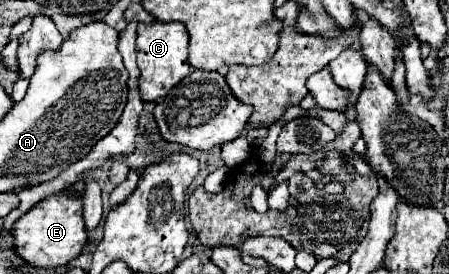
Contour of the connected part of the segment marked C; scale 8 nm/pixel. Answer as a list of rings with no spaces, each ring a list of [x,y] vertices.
[[[139,23],[137,25],[137,65],[141,69],[139,91],[143,101],[163,99],[183,77],[189,75],[187,63],[187,29],[183,23]]]

